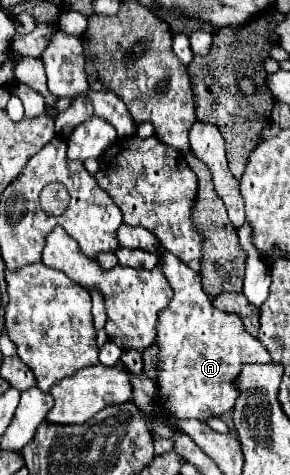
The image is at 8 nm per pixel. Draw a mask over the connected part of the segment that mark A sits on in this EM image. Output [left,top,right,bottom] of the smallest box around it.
[157,250,271,422]

